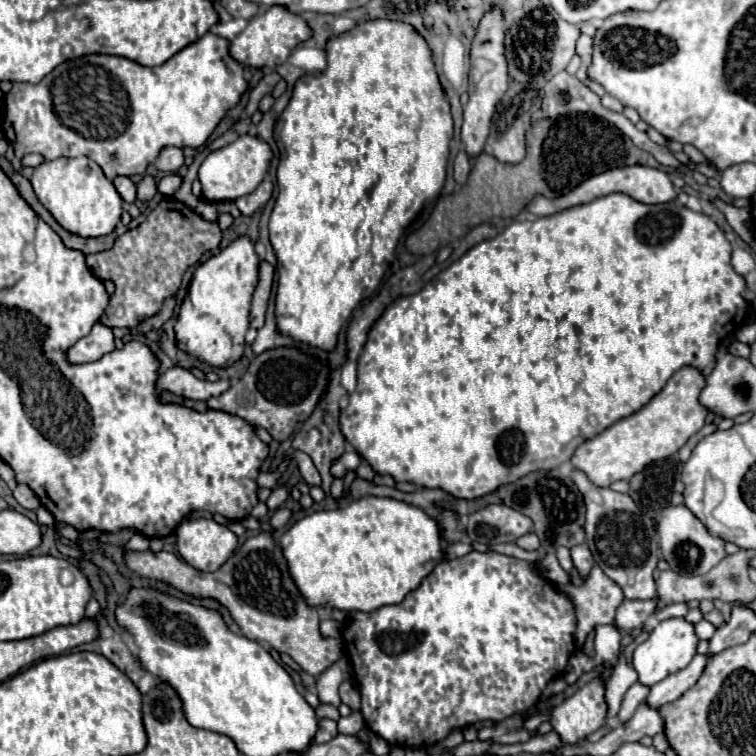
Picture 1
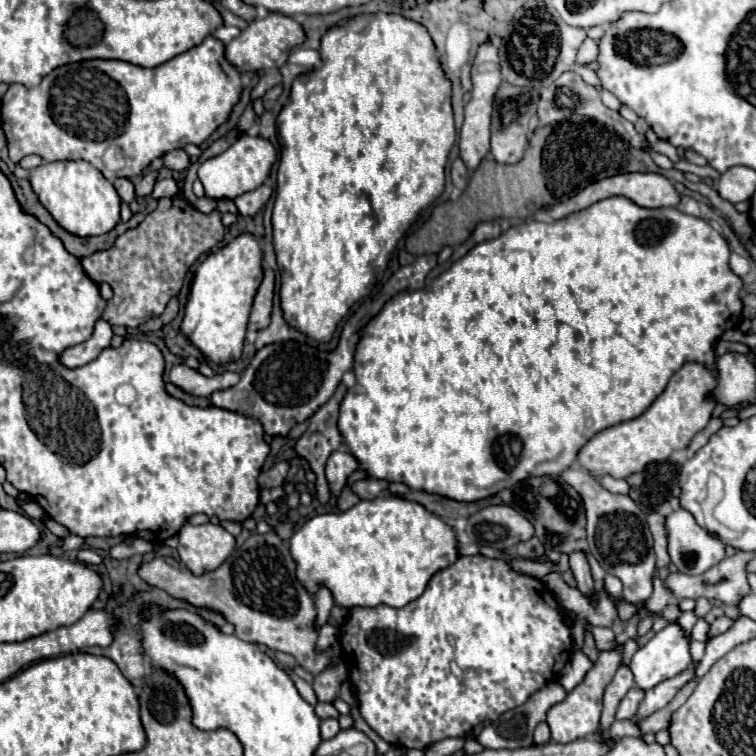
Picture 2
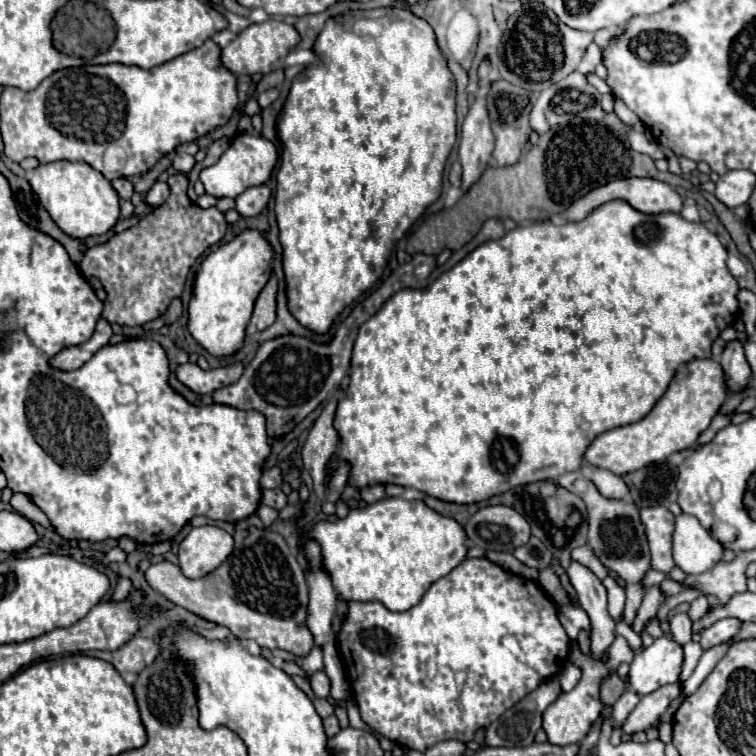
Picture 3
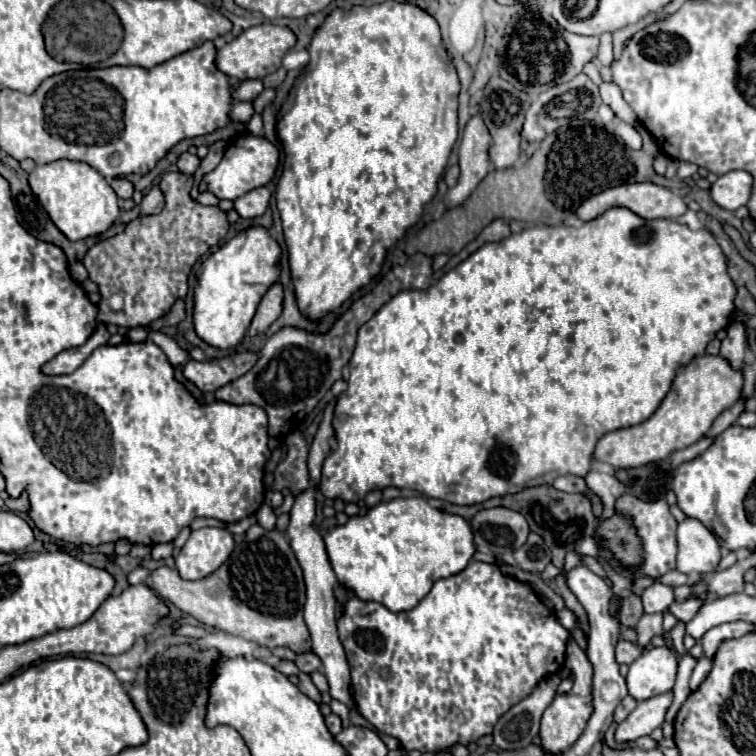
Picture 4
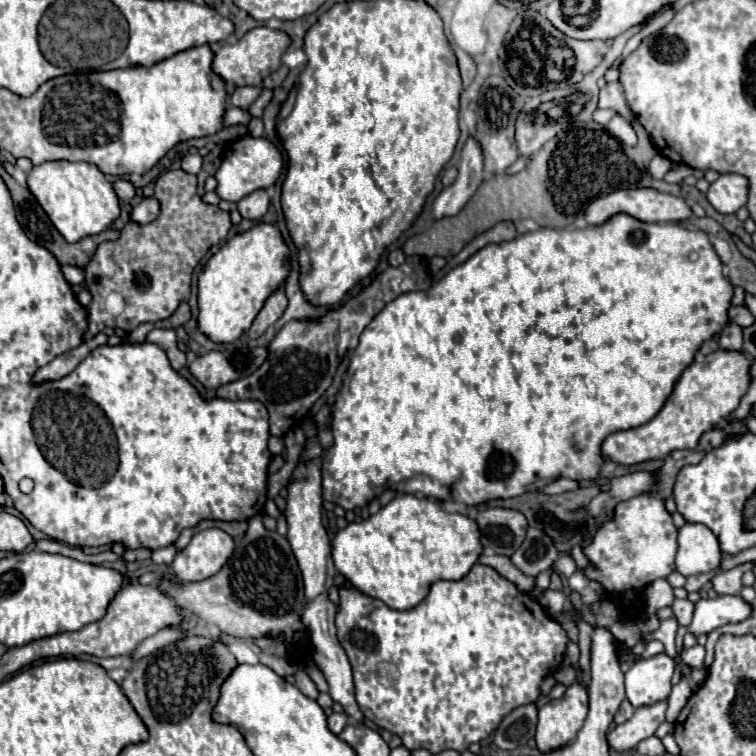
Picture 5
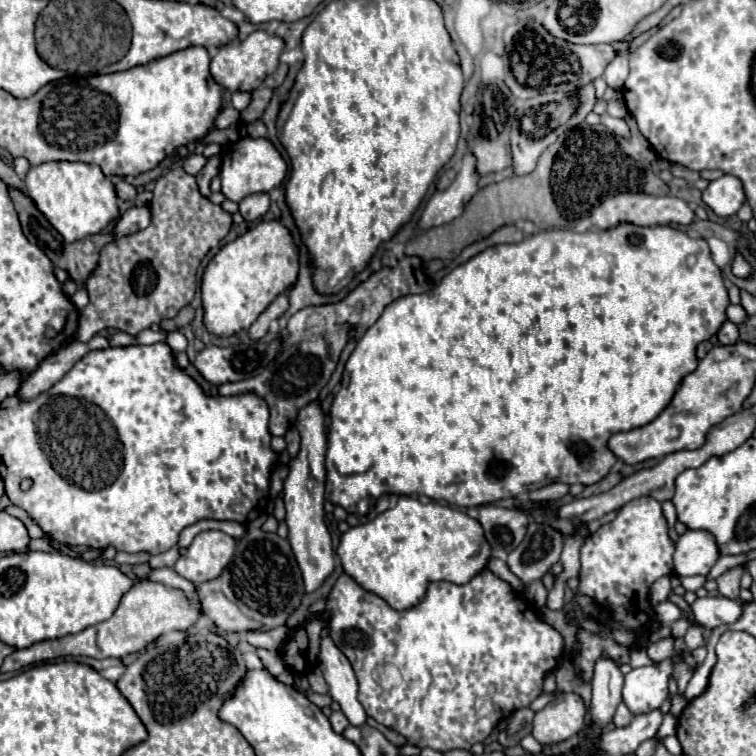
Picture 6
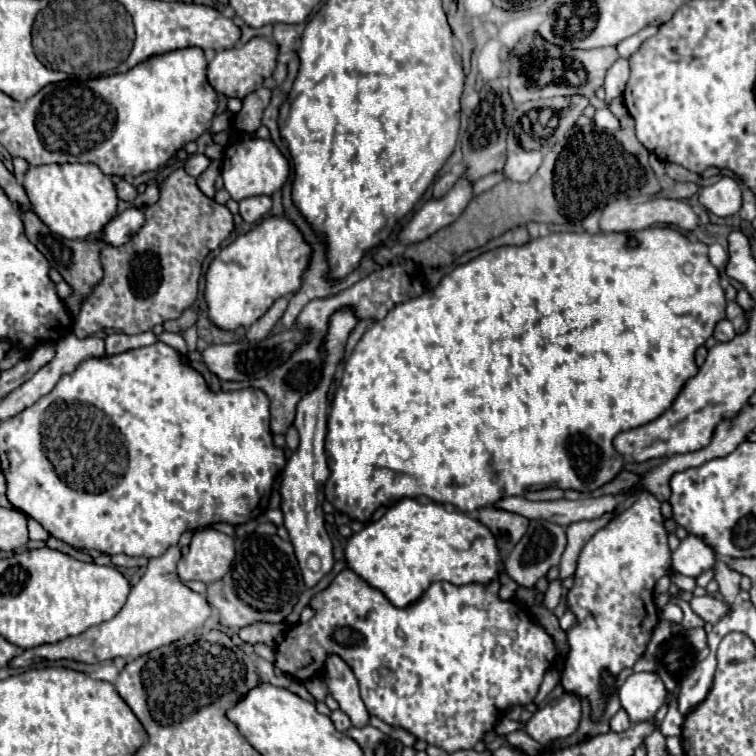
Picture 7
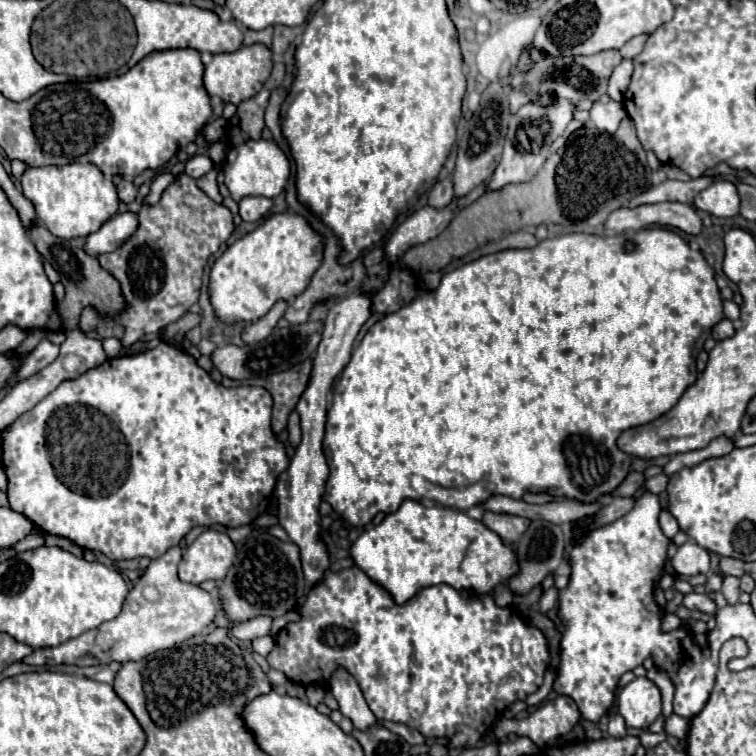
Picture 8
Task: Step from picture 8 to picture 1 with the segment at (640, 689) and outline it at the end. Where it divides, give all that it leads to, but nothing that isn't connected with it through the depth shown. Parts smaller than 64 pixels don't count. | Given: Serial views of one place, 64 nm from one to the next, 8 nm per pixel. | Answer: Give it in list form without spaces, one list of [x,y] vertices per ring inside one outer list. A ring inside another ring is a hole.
[[[668,618],[662,620],[652,632],[650,636],[634,650],[634,660],[632,666],[638,672],[638,680],[646,686],[654,686],[656,682],[664,680],[666,676],[686,668],[690,664],[690,660],[696,654],[696,646],[698,646],[698,636],[694,630],[694,624],[690,624],[684,618]]]

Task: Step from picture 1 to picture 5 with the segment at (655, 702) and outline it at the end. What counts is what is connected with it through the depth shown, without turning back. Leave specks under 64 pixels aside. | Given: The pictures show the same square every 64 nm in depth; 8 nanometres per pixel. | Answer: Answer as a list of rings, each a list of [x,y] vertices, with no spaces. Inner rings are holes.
[[[660,700],[660,704],[650,704],[648,708],[636,708],[630,720],[614,726],[608,732],[608,744],[616,750],[630,750],[640,740],[654,736],[656,728],[664,722],[666,708],[668,708],[666,700]]]

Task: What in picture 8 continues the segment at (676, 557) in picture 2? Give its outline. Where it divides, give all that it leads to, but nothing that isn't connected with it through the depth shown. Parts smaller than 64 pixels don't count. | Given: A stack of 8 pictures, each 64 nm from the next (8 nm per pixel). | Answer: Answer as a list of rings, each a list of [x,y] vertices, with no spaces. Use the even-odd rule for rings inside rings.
[[[686,542],[678,548],[676,556],[672,558],[672,568],[676,574],[682,576],[696,576],[706,574],[710,570],[710,552],[696,542]]]

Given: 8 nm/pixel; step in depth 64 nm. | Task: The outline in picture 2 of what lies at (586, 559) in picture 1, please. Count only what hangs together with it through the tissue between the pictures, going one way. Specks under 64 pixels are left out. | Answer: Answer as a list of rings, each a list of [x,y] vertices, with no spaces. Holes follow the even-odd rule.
[[[572,552],[570,568],[572,568],[574,578],[578,582],[578,590],[582,590],[584,594],[592,594],[594,592],[594,584],[592,584],[592,574],[590,574],[590,566],[588,566],[586,554],[584,552]]]

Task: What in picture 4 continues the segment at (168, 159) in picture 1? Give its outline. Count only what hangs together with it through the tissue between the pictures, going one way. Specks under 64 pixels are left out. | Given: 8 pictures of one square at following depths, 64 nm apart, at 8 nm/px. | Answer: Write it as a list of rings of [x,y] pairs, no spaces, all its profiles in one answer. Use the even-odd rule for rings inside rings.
[[[188,152],[180,154],[180,158],[178,158],[178,162],[176,162],[178,170],[184,172],[184,174],[194,174],[194,170],[198,168],[198,164],[200,164],[200,158],[194,156],[194,154],[188,154]]]

